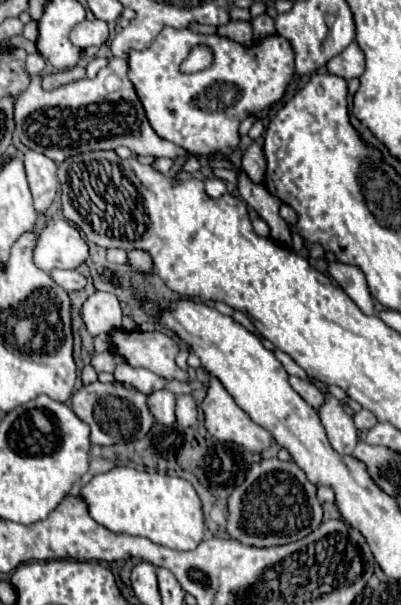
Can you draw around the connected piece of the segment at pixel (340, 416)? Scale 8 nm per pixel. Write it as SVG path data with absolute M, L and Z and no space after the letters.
M326 394L326 402L318 414L320 414L322 426L326 428L330 446L338 454L352 454L358 442L358 430L352 422L352 416L348 416L342 410L340 402L332 394Z

